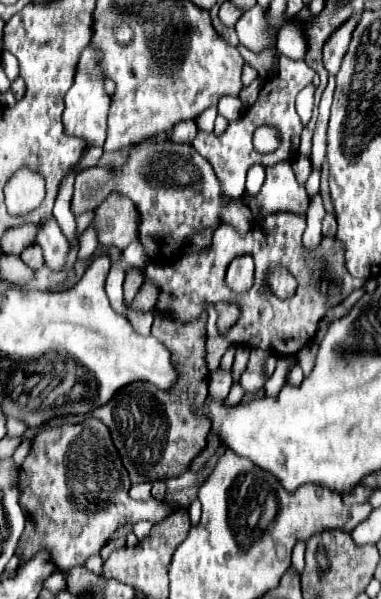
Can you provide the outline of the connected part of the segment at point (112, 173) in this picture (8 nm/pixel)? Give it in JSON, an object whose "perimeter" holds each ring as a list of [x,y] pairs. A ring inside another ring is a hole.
{"perimeter":[[[143,140],[143,142],[133,146],[133,150],[129,152],[127,162],[117,170],[97,168],[97,166],[81,170],[77,174],[75,194],[73,194],[73,200],[71,200],[73,216],[79,216],[87,210],[95,210],[113,192],[117,192],[121,196],[127,196],[137,206],[137,210],[141,214],[139,238],[141,238],[143,248],[147,250],[147,256],[155,258],[151,260],[162,258],[173,260],[175,254],[181,249],[185,236],[193,234],[193,232],[199,232],[203,226],[213,226],[217,222],[219,214],[223,214],[223,222],[233,224],[239,230],[239,234],[247,234],[251,230],[251,224],[253,224],[253,214],[247,206],[243,206],[241,200],[231,202],[229,206],[223,206],[223,202],[219,202],[219,182],[215,178],[215,172],[211,170],[211,164],[193,150],[191,144],[179,144],[179,142],[171,142],[171,140],[161,140],[161,142]]]}

